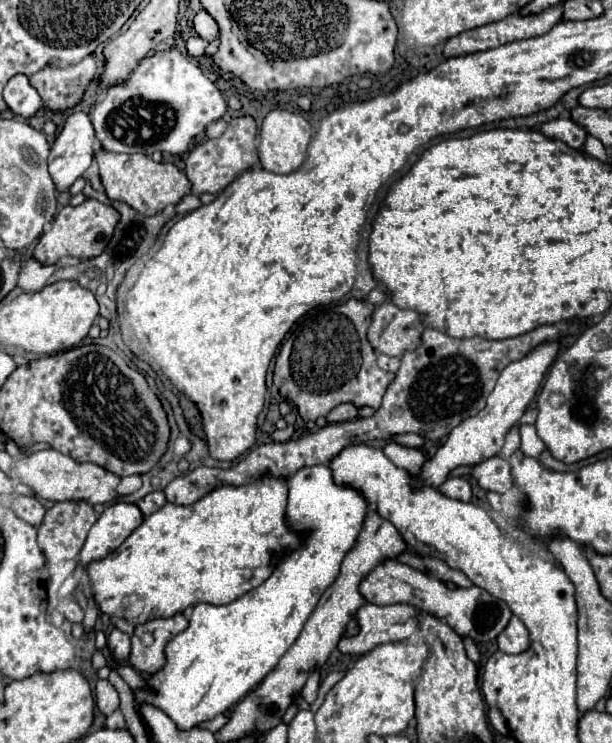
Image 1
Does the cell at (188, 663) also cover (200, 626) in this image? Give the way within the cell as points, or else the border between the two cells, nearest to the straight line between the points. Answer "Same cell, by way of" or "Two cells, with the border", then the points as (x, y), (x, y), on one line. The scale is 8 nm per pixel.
Same cell, by way of (195, 645)

